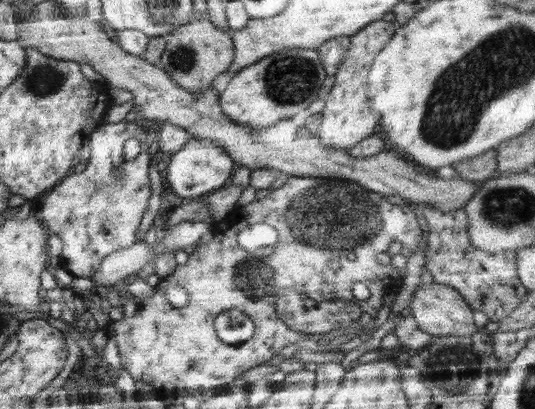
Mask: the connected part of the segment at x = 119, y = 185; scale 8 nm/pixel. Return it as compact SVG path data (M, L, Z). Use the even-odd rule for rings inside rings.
M125 119L118 123L103 123L96 128L87 139L91 154L86 168L81 173L64 177L36 211L48 233L56 234L62 240L61 268L74 277L92 277L108 255L138 241L135 233L148 209L152 191L148 178L150 150L145 148L146 130L140 121ZM132 137L144 148L134 160L126 161L122 149ZM113 169L121 169L121 174L115 176Z

